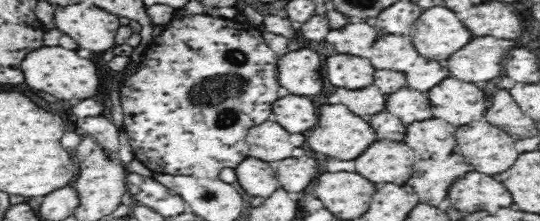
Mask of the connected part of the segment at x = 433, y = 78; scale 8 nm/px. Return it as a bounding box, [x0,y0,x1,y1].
[406,56,450,91]

